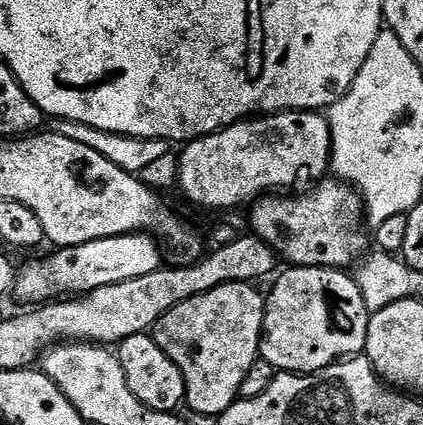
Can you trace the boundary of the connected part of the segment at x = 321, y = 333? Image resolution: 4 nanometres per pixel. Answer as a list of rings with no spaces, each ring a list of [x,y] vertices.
[[[292,266],[266,294],[264,332],[260,340],[260,357],[277,372],[314,374],[334,362],[359,355],[366,344],[370,311],[366,308],[361,283],[344,270],[329,270],[326,266]]]

